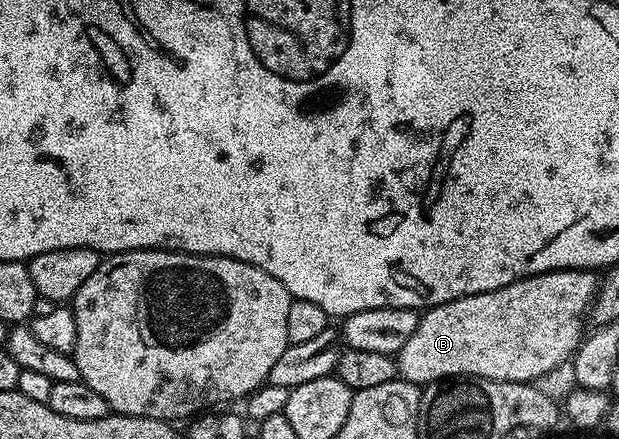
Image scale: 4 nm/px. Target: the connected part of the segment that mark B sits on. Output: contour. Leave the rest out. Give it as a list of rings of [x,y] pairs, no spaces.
[[[558,269],[509,283],[492,293],[469,295],[444,305],[434,305],[420,316],[417,331],[397,355],[397,373],[404,381],[426,387],[433,381],[484,377],[490,381],[538,382],[538,377],[568,364],[585,336],[583,320],[588,320],[600,278],[589,269]]]

